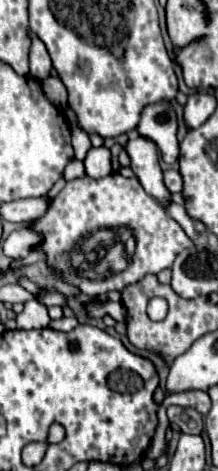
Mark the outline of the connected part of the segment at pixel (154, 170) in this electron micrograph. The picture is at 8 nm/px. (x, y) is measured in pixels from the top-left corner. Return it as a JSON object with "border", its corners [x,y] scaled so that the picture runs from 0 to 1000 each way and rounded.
{"border":[[[606,289],[587,297],[578,323],[596,327],[606,340],[606,365],[642,382],[651,399],[734,433],[771,437],[789,429],[771,399],[752,395],[743,382],[743,357],[725,348],[725,314],[688,297],[661,297],[651,289]]]}

